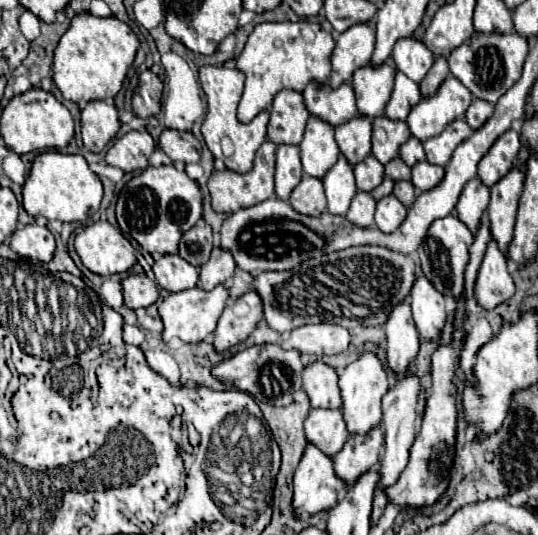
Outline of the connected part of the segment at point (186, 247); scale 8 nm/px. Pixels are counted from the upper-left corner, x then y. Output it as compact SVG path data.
M199 222L191 230L187 230L179 242L179 256L197 268L209 260L211 250L213 250L211 226L205 222Z

